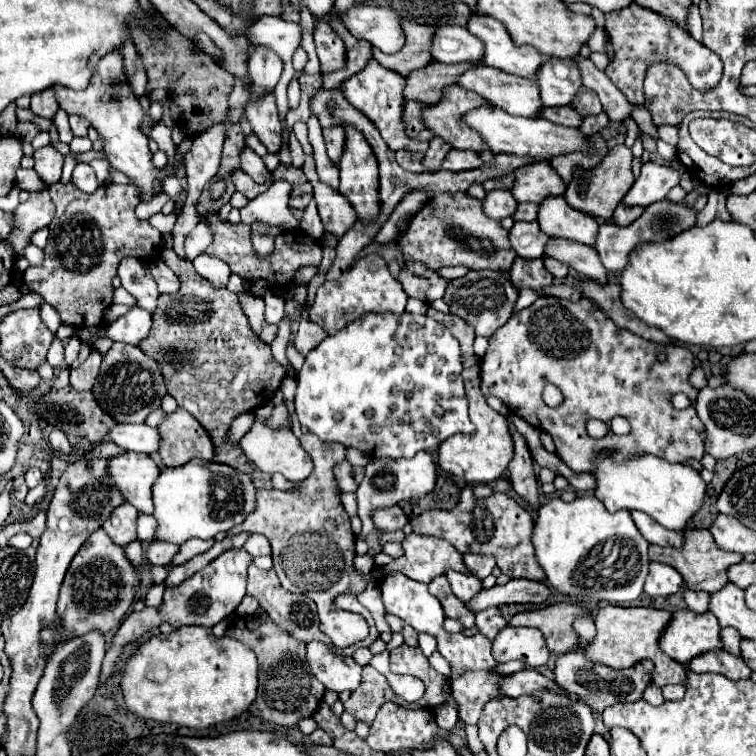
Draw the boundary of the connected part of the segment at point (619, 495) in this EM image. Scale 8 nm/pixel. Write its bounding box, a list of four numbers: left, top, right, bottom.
[593,453,707,533]

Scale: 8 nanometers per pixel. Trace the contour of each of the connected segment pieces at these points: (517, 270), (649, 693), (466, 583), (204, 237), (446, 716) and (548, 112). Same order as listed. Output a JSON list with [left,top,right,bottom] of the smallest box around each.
[[509,257,553,289],[643,685,665,705],[447,571,483,603],[185,219,213,261],[435,703,459,729],[543,105,583,127]]

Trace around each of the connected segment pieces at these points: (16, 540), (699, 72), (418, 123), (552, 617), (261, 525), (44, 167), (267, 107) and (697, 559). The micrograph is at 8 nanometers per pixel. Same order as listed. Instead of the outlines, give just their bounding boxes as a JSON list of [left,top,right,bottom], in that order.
[[8,533,33,551],[605,3,723,105],[403,101,435,141],[511,603,591,655],[233,433,371,647],[33,145,63,185],[245,95,283,153],[649,527,743,593]]

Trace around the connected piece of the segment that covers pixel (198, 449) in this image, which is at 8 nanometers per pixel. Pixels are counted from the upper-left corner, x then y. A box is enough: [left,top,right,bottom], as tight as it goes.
[159,409,213,467]

